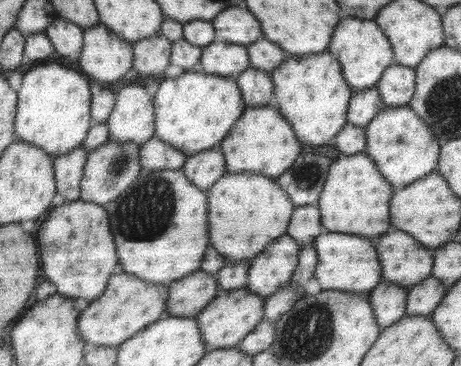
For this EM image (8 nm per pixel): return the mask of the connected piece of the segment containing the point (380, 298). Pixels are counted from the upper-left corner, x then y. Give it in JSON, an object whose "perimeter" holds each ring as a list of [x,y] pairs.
{"perimeter":[[[381,279],[367,294],[377,324],[384,329],[400,321],[406,315],[408,289]]]}

